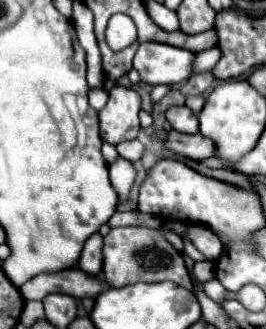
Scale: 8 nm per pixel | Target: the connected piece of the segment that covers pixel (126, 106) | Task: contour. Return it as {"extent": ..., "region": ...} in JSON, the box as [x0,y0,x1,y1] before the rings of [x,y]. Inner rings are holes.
{"extent":[99,85,141,143],"region":[[[115,85],[109,91],[107,105],[99,111],[101,139],[107,143],[121,143],[135,139],[139,133],[141,95],[133,87]]]}

